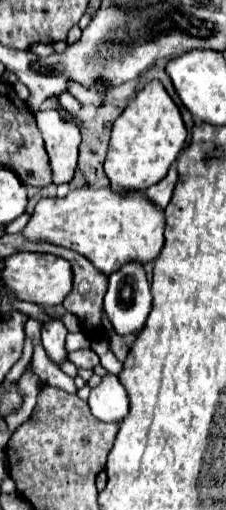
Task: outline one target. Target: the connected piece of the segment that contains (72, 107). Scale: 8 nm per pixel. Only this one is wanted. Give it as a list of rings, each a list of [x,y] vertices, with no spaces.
[[[64,92],[64,94],[60,96],[60,104],[62,104],[62,108],[70,114],[70,118],[72,118],[72,120],[74,120],[74,118],[78,118],[80,102],[78,102],[70,92]]]

